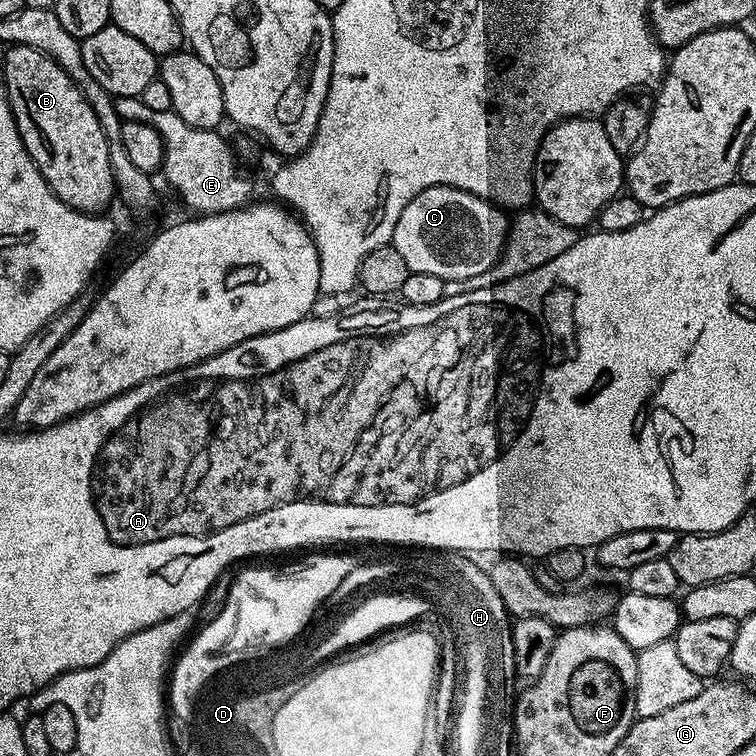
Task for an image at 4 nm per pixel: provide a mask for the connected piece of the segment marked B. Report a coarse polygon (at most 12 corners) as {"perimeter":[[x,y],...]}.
{"perimeter":[[46,54],[4,56],[18,134],[50,190],[89,214],[117,193],[90,102]]}

